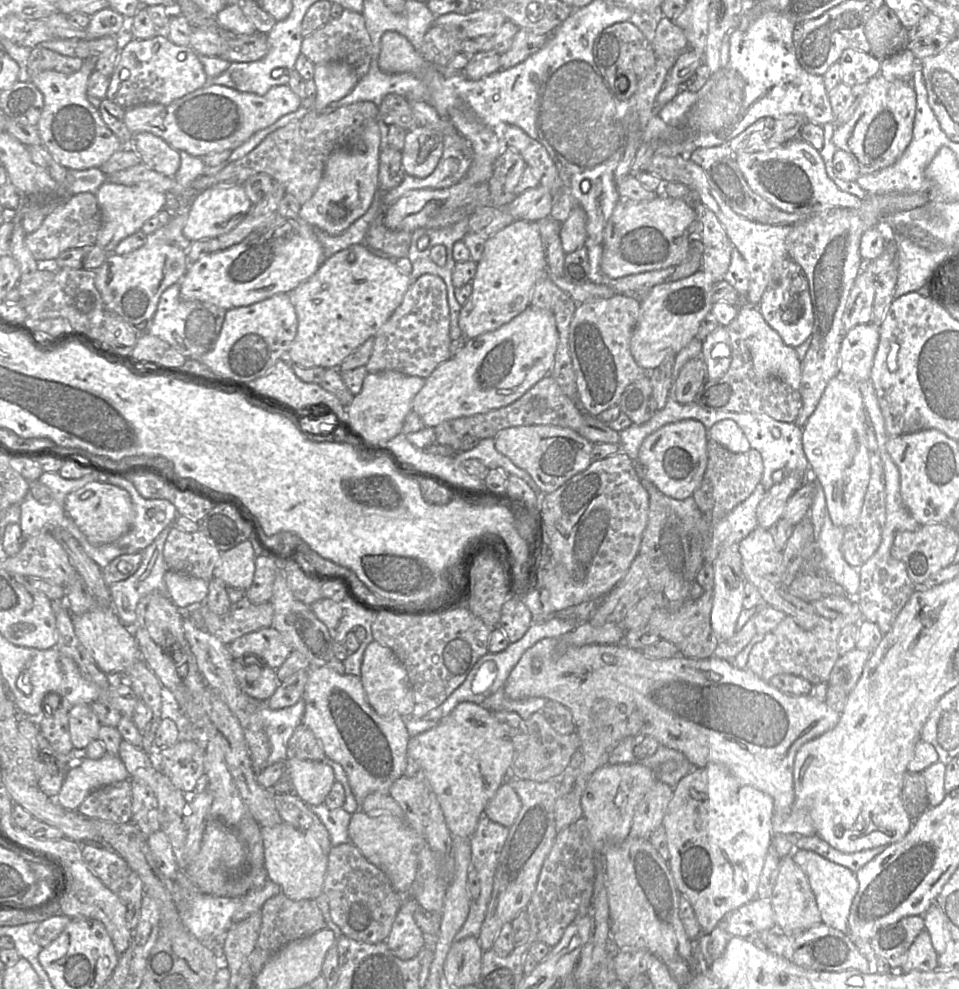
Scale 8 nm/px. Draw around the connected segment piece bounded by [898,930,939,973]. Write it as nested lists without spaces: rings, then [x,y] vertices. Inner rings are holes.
[[[924,930],[911,945],[905,963],[898,972],[935,971],[938,969],[938,957],[929,933]]]

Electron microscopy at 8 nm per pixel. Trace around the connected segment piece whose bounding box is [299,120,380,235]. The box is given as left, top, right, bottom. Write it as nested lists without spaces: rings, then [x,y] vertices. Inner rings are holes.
[[[376,120],[367,122],[362,139],[365,143],[364,152],[341,147],[330,154],[316,191],[300,207],[299,217],[302,220],[329,235],[340,234],[361,217],[370,207],[378,189],[380,131]]]

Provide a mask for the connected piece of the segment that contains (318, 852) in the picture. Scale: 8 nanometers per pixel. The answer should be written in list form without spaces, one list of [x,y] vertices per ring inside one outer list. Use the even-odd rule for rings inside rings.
[[[285,822],[273,827],[262,827],[261,836],[268,879],[278,884],[290,900],[315,900],[323,891],[328,865],[328,855],[316,840]]]

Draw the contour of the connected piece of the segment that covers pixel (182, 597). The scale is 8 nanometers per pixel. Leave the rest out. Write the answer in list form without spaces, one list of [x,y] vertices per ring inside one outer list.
[[[167,569],[164,583],[168,597],[179,608],[191,608],[205,603],[208,581]]]

